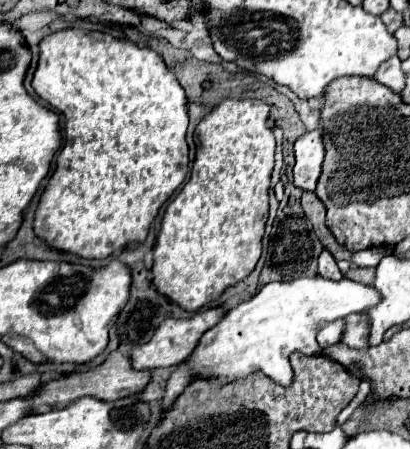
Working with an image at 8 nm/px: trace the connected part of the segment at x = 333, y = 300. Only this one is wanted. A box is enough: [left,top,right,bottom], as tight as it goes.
[189,276,383,388]

